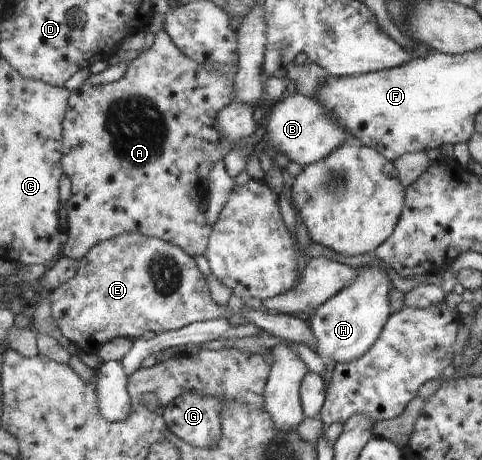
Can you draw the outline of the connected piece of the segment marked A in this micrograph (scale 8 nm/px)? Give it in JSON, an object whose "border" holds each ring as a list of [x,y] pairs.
{"border":[[[164,30],[155,33],[153,45],[144,49],[140,55],[132,59],[127,65],[126,73],[120,81],[107,83],[104,85],[93,86],[86,81],[79,89],[70,92],[69,109],[65,113],[64,119],[64,135],[62,136],[62,165],[64,166],[66,175],[70,177],[72,184],[72,195],[70,195],[67,203],[66,219],[67,219],[67,236],[68,239],[62,248],[62,255],[70,259],[82,260],[94,247],[101,244],[102,241],[112,239],[112,237],[120,236],[121,233],[144,233],[146,237],[158,237],[164,241],[172,242],[174,245],[185,250],[190,257],[204,256],[208,251],[209,237],[212,235],[212,227],[206,217],[204,211],[200,209],[200,181],[202,187],[208,187],[208,173],[214,167],[216,161],[224,159],[229,151],[234,149],[224,135],[221,129],[218,129],[217,118],[224,111],[228,104],[232,104],[236,99],[236,86],[233,79],[220,75],[216,71],[212,71],[210,67],[202,65],[202,62],[194,61],[187,54],[183,54],[178,49],[176,43]]]}

